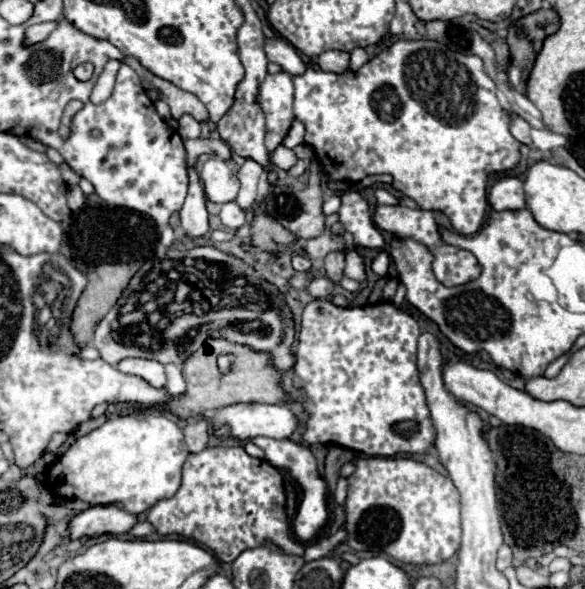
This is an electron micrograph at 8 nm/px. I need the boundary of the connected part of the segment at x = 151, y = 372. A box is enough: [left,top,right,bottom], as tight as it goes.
[116,359,166,387]

